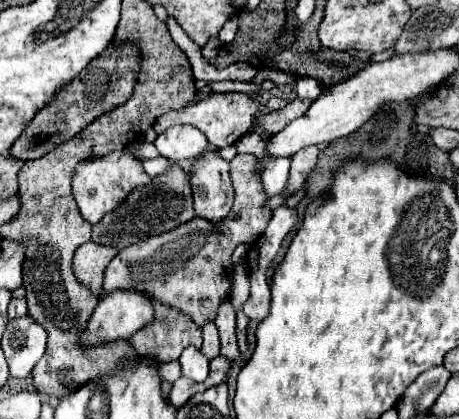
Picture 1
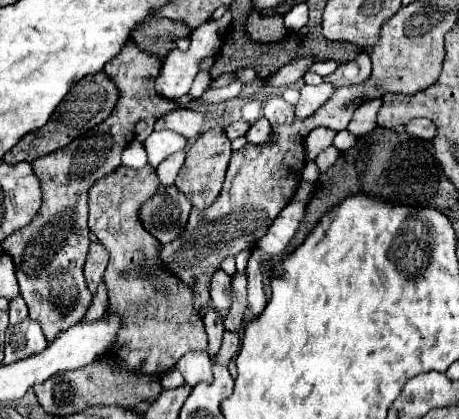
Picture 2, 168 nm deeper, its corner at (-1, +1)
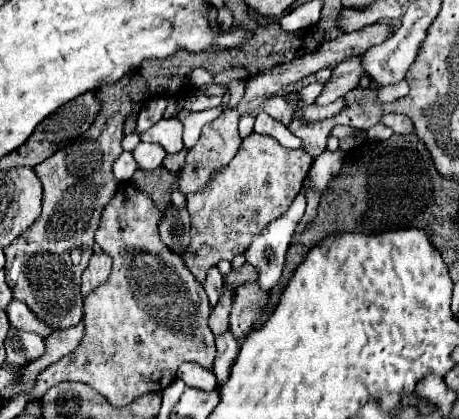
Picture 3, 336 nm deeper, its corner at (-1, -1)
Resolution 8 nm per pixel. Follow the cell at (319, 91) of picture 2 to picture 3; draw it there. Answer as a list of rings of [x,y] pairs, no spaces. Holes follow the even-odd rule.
[[[353,56],[345,62],[341,62],[337,68],[333,68],[333,74],[329,78],[329,82],[323,86],[323,92],[317,96],[315,104],[317,106],[327,106],[331,102],[335,102],[337,98],[345,96],[349,90],[359,86],[359,76],[365,70],[361,68],[361,60],[359,56]]]

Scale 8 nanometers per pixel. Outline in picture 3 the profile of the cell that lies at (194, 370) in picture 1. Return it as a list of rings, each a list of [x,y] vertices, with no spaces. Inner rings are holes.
[[[183,362],[179,366],[179,372],[177,372],[177,378],[181,378],[187,386],[191,388],[201,388],[205,392],[211,392],[215,386],[217,386],[217,380],[215,380],[215,374],[195,362]]]

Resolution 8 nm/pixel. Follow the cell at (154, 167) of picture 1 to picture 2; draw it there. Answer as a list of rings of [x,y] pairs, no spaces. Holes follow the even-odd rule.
[[[177,152],[177,154],[171,154],[167,160],[163,160],[157,166],[157,176],[163,186],[171,186],[175,182],[175,176],[181,170],[183,160],[185,160],[185,152]]]

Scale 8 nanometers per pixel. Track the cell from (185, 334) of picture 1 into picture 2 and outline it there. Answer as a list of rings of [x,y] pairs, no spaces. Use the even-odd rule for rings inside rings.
[[[119,166],[89,190],[89,230],[111,254],[103,278],[109,294],[105,316],[117,314],[121,318],[119,334],[105,356],[121,360],[135,374],[149,374],[153,378],[173,370],[185,352],[207,348],[207,334],[201,312],[195,310],[193,290],[173,274],[165,274],[159,260],[161,244],[139,220],[139,208],[157,188],[159,178],[151,166],[141,170]]]

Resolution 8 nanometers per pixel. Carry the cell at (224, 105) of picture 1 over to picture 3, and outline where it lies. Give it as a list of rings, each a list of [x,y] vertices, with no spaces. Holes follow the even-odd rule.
[[[161,118],[155,126],[151,126],[141,134],[141,140],[157,142],[167,150],[167,154],[175,154],[183,148],[181,136],[183,136],[183,124],[179,118]]]

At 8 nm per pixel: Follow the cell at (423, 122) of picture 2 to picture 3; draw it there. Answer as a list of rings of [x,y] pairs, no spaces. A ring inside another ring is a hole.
[[[387,114],[387,116],[383,116],[381,122],[387,124],[389,128],[393,128],[393,132],[397,132],[397,134],[411,134],[413,132],[413,122],[403,114]]]

